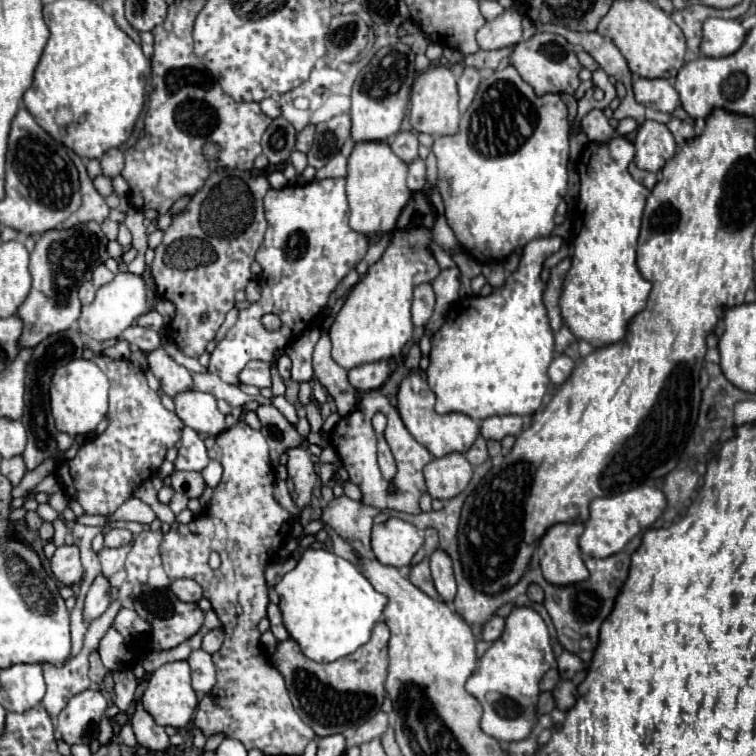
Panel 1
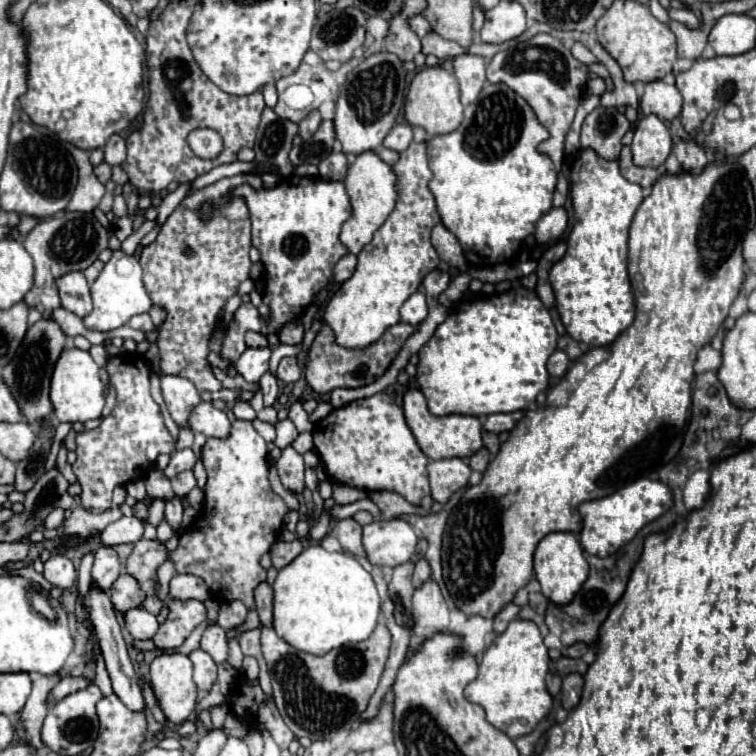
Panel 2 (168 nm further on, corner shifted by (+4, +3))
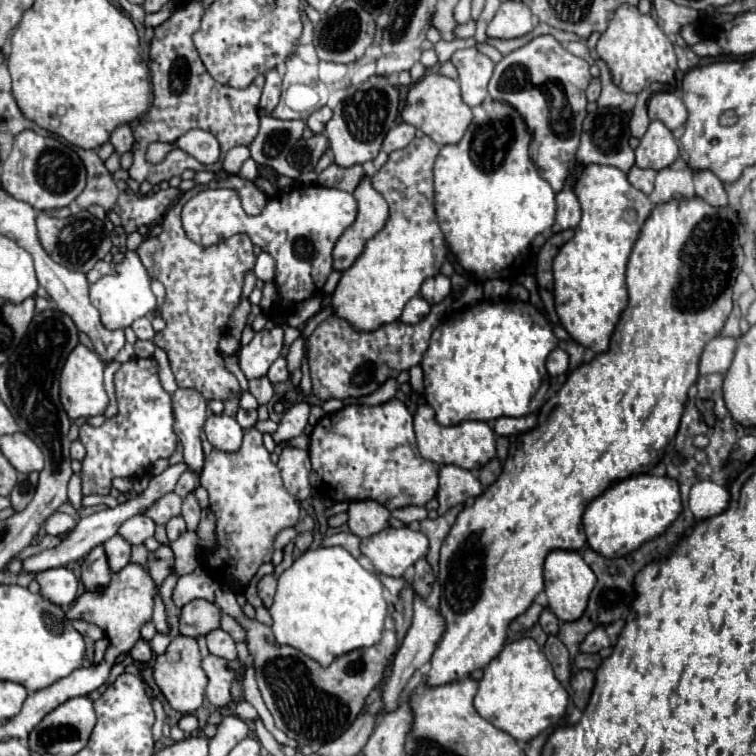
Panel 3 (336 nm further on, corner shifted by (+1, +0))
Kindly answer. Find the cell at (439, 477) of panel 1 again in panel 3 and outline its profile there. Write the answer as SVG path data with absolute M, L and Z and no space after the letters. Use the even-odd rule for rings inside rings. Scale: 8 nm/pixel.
M443 465L439 471L439 515L443 515L447 509L465 503L467 499L475 499L483 493L483 487L475 473L455 467L455 465Z

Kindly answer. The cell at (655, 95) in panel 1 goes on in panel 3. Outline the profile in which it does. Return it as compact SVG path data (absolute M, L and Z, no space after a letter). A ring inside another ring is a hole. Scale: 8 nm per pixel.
M669 91L655 93L647 105L649 105L649 119L665 123L665 127L669 127L671 131L687 121L687 109L675 93Z

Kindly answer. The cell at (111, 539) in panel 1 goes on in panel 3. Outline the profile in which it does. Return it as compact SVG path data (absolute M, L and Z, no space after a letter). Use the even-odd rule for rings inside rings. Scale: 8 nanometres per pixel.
M135 515L133 519L125 521L121 525L121 531L119 531L119 535L125 541L129 541L131 545L143 543L145 539L153 537L153 533L155 533L155 523L149 517L145 517L145 515Z

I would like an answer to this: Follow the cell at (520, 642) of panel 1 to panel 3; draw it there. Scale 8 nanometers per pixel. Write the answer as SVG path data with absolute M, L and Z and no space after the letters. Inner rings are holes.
M519 639L503 647L503 651L483 669L479 691L475 695L477 713L491 725L503 729L517 741L529 741L557 723L567 711L569 695L553 675L551 663L533 639Z

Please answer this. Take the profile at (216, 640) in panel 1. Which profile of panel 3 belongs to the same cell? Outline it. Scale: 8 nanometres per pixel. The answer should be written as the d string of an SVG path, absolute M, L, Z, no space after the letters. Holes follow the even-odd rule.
M215 629L215 631L207 633L207 647L217 657L223 657L223 659L235 659L237 657L235 641L223 629Z

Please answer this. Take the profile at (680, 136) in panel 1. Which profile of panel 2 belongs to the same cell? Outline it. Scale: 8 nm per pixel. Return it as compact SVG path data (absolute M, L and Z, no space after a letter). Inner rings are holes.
M692 138L674 142L674 150L672 152L676 154L676 158L682 164L682 168L686 168L688 172L700 172L708 164L706 152Z

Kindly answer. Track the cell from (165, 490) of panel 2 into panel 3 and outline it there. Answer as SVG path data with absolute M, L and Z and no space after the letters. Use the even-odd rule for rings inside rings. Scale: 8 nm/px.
M167 493L165 497L161 497L145 515L151 517L157 525L165 525L171 517L181 515L181 497L175 493Z

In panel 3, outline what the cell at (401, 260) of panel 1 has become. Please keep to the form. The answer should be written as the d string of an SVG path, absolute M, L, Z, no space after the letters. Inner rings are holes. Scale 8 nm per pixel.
M423 135L413 139L407 147L393 151L387 163L371 177L373 189L379 191L389 205L389 219L365 245L359 259L343 271L331 299L335 315L353 319L361 331L373 331L373 327L381 323L397 321L405 303L419 295L425 277L437 275L447 259L445 237L433 209L433 163L437 155L439 145Z

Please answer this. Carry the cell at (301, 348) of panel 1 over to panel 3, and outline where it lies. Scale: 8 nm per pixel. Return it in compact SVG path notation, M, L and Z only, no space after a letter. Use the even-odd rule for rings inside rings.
M279 357L267 371L267 379L271 383L281 383L281 381L287 381L289 379L289 371L287 371L287 365L285 365L285 359Z

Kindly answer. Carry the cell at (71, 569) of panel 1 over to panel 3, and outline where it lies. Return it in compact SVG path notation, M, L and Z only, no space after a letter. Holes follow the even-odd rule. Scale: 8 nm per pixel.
M67 567L41 571L35 579L41 587L41 597L55 605L71 605L77 597L77 577Z

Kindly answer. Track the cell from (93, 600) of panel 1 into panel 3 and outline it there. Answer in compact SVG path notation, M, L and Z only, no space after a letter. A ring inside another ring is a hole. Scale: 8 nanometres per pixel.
M115 535L105 543L105 551L109 555L109 567L111 571L119 571L121 567L125 567L129 563L131 557L131 545L121 537Z

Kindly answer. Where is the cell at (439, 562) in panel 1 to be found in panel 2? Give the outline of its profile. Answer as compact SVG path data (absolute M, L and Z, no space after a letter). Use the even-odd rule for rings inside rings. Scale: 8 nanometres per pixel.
M430 576L420 590L414 592L412 598L412 612L414 612L414 634L410 640L410 652L422 644L422 640L434 636L436 632L448 630L450 610L442 596L440 586Z

